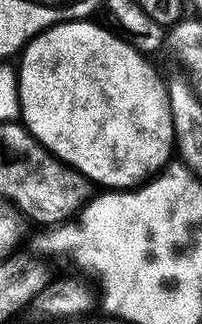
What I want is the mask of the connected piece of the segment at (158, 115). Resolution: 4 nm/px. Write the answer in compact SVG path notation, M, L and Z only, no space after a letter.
M75 19L74 21L70 21L69 23L59 23L58 25L54 25L53 27L48 28L47 31L41 33L41 35L35 35L32 40L30 40L24 47L24 50L20 52L18 56L18 62L20 62L20 67L18 66L18 82L16 84L16 88L18 89L18 93L20 94L20 113L19 118L22 120L23 126L28 128L29 133L37 139L38 142L42 144L45 149L51 151L52 154L57 155L62 162L68 164L69 167L73 167L75 171L80 171L87 177L87 179L92 180L93 184L99 185L101 183L101 188L104 189L131 189L134 187L139 187L141 183L153 178L157 173L165 170L169 166L170 160L168 158L173 158L174 148L176 145L176 134L174 133L174 121L172 120L172 112L174 110L174 104L168 100L168 91L164 88L164 83L162 80L156 76L156 71L151 67L150 64L147 63L145 56L141 54L141 52L136 51L131 47L126 40L121 37L121 35L117 35L115 31L109 29L107 26L99 27L98 24L92 23L96 21L89 21L88 19Z

